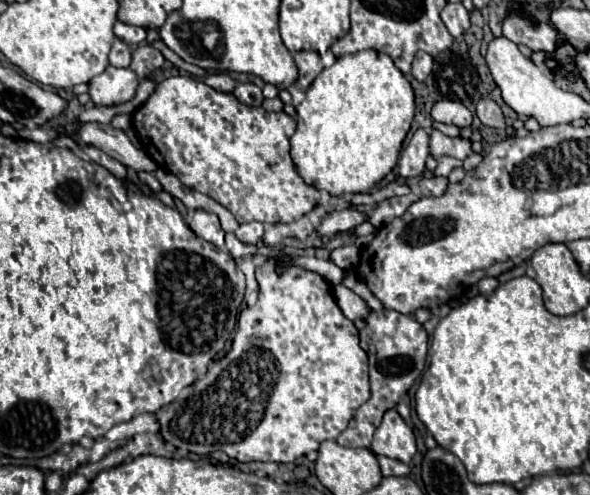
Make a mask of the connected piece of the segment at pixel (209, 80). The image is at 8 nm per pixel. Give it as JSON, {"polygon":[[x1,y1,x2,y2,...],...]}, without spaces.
{"polygon":[[226,73,208,75,208,77,206,77,206,85,210,85,210,87,216,89,216,91,222,91,222,93,232,93,234,87,236,87,234,79,232,79,230,75,226,75]]}

